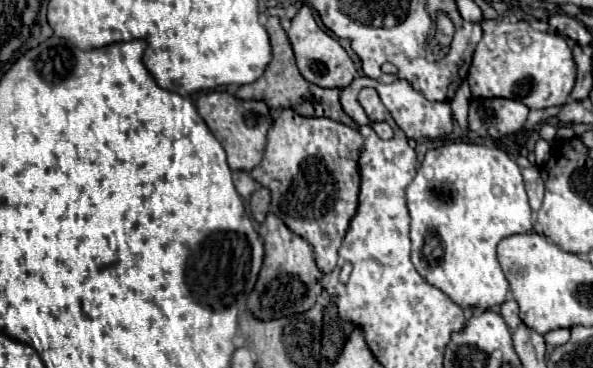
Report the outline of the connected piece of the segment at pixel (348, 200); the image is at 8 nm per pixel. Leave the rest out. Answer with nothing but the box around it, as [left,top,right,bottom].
[251,109,363,273]

